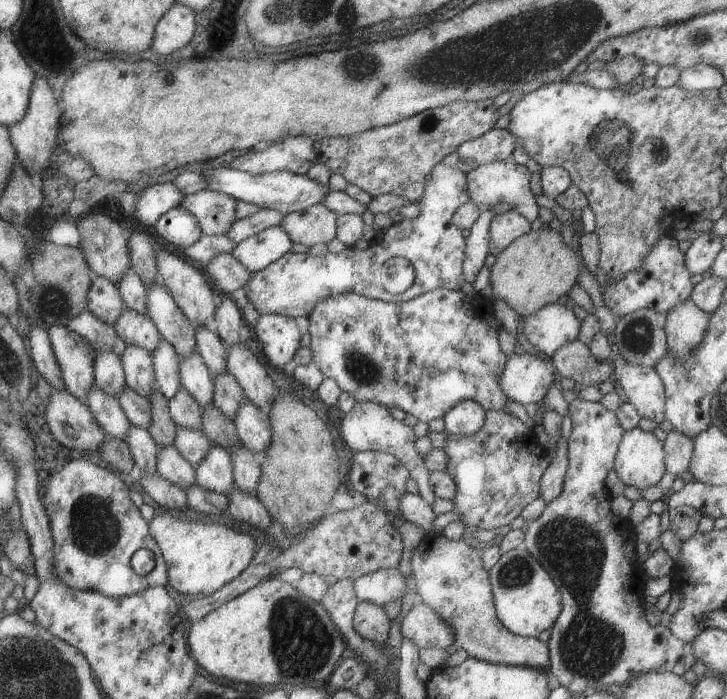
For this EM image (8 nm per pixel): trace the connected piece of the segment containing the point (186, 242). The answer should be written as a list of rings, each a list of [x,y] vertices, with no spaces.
[[[181,206],[164,212],[158,217],[157,222],[154,222],[153,227],[165,242],[177,248],[187,248],[195,244],[195,240],[199,240],[199,236],[202,235],[196,218]]]

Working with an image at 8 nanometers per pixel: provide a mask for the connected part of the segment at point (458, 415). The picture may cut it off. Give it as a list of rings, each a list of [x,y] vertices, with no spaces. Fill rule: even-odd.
[[[461,400],[443,415],[444,430],[448,434],[475,434],[483,426],[485,411],[477,402]]]

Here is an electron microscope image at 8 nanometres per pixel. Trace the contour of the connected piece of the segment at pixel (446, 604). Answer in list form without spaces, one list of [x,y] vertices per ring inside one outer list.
[[[424,535],[417,546],[410,553],[410,568],[412,585],[418,601],[431,606],[447,626],[451,626],[455,642],[453,646],[456,650],[465,650],[468,657],[477,658],[493,664],[509,666],[530,666],[548,672],[549,654],[548,646],[545,642],[539,641],[537,637],[523,637],[511,634],[497,618],[493,597],[490,589],[488,571],[483,568],[481,562],[481,552],[478,545],[473,545],[467,538],[449,540],[443,535]]]

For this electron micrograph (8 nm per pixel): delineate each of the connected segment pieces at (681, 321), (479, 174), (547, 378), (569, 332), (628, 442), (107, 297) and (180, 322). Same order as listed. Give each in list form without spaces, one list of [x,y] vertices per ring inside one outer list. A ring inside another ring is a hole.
[[[691,300],[679,302],[666,314],[664,331],[666,334],[666,347],[669,354],[675,356],[675,360],[683,360],[699,346],[707,324],[709,324],[710,313],[703,312],[697,308]]]
[[[509,159],[476,166],[466,174],[466,187],[470,201],[479,207],[493,206],[505,202],[513,210],[519,212],[525,220],[536,225],[539,207],[535,204],[535,197],[529,190],[529,180],[531,180],[529,176],[530,172],[525,165],[515,164]]]
[[[511,354],[499,374],[499,388],[508,399],[521,405],[537,404],[552,386],[555,372],[552,359]]]
[[[557,301],[545,304],[522,320],[522,334],[529,344],[549,357],[559,346],[577,339],[581,326],[572,310]]]
[[[639,427],[624,431],[615,453],[614,471],[624,485],[634,486],[639,491],[657,485],[666,472],[662,442],[651,431],[643,431]]]
[[[89,270],[91,286],[87,290],[87,309],[105,324],[115,324],[124,304],[113,282]]]
[[[160,281],[146,286],[147,316],[167,344],[170,344],[180,358],[187,358],[195,351],[195,327],[175,306],[171,295]]]

